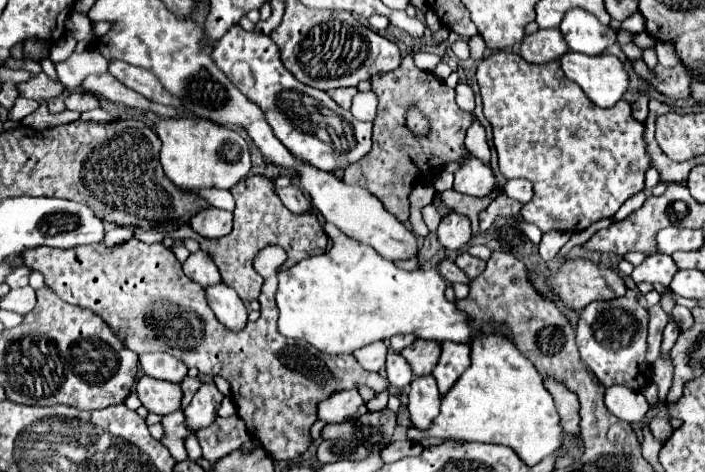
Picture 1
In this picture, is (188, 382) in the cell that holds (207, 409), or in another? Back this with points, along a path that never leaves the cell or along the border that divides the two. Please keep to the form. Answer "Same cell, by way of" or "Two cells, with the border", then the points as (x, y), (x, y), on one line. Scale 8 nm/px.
Two cells, with the border (183, 410), (189, 406), (193, 395), (202, 385), (203, 378)

